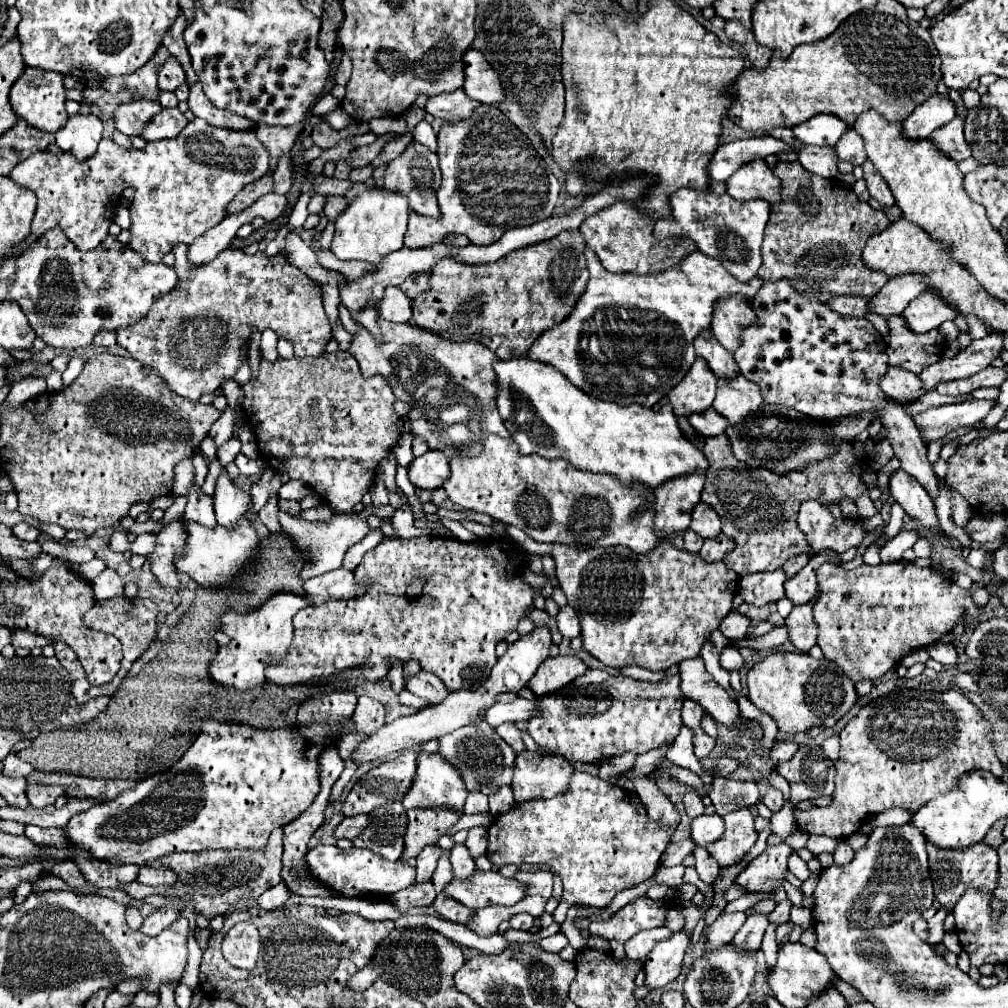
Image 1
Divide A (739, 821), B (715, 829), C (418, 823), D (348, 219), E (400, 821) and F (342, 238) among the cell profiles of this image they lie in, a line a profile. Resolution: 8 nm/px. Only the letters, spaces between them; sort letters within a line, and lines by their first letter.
A
B
C
D F
E

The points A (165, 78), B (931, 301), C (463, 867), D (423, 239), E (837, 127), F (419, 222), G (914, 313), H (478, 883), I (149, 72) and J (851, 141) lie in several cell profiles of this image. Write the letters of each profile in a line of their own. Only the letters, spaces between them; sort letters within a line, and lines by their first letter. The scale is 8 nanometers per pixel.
A
B G
C
D F
E
H
I
J

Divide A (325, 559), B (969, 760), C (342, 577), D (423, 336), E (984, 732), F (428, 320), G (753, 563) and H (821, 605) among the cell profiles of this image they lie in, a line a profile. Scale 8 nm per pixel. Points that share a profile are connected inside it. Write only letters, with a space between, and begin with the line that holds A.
A
B E
C
D
F
G
H

